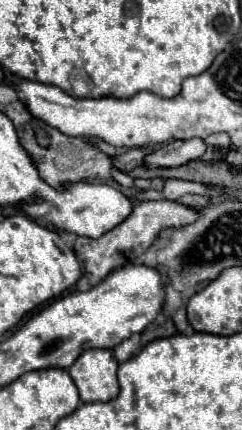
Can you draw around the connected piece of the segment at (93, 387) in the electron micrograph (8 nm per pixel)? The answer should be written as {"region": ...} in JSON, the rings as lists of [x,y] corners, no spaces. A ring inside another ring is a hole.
{"region":[[[92,348],[78,356],[68,368],[74,384],[78,386],[82,402],[108,402],[118,396],[116,380],[118,362],[112,350]]]}

